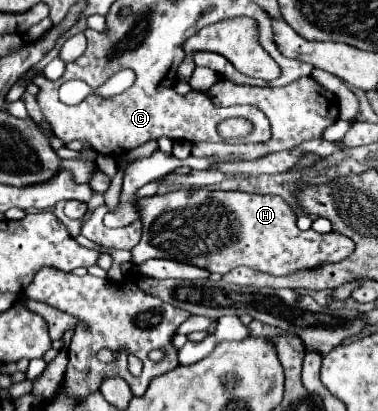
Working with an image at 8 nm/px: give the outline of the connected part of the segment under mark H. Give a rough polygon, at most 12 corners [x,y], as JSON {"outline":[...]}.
{"outline":[[277,195],[141,199],[131,265],[173,259],[289,275],[353,253],[299,231]]}

